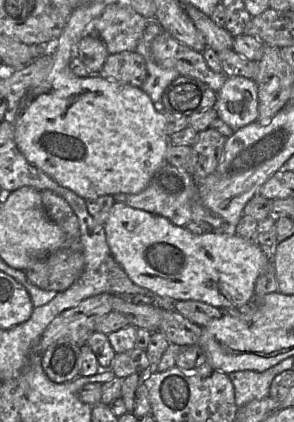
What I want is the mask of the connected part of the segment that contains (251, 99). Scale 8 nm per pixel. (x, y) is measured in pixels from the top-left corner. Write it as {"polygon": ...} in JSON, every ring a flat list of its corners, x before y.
{"polygon":[[228,77,216,92,218,118,234,131,256,122,259,111,258,89,254,80]]}

